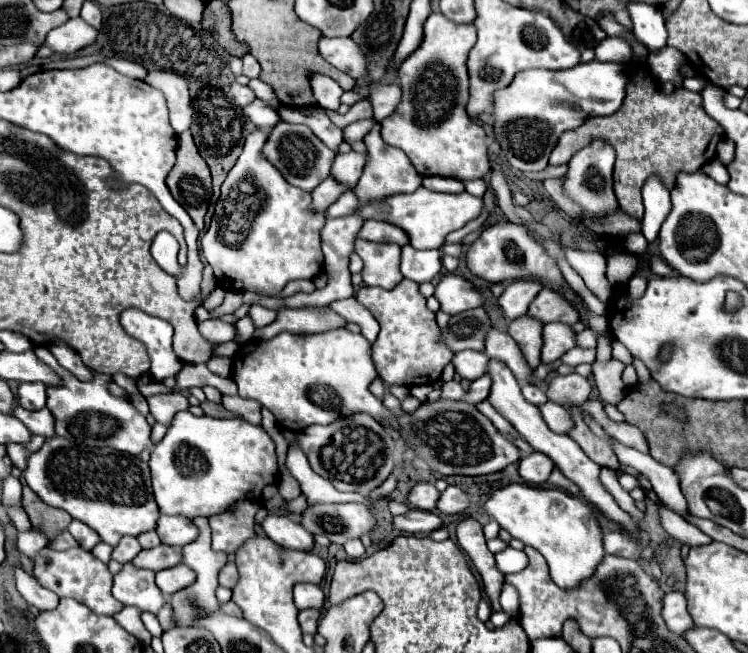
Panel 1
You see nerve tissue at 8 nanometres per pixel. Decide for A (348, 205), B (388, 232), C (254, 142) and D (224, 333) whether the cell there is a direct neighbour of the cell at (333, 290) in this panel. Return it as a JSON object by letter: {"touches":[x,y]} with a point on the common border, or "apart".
{"A":{"touches":[343,216]},"B":{"touches":[359,229]},"C":{"touches":[320,243]},"D":"apart"}

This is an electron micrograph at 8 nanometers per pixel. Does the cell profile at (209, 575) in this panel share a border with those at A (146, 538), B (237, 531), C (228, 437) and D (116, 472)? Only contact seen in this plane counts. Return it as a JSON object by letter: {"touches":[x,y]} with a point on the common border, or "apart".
{"A":"apart","B":{"touches":[211,540]},"C":{"touches":[201,516]},"D":"apart"}

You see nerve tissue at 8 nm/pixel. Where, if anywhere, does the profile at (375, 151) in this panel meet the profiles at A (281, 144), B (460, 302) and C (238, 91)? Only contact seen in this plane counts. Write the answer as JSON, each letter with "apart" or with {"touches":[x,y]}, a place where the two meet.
{"A":"apart","B":"apart","C":"apart"}

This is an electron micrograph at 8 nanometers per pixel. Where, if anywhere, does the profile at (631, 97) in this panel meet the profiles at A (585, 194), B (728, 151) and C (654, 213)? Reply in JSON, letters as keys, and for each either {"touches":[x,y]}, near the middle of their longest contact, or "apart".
{"A":{"touches":[613,164]},"B":{"touches":[716,146]},"C":{"touches":[642,188]}}

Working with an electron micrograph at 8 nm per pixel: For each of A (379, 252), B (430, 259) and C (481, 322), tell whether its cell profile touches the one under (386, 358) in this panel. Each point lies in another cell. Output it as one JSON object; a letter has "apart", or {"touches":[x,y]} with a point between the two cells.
{"A":{"touches":[383,287]},"B":{"touches":[411,279]},"C":{"touches":[443,343]}}

